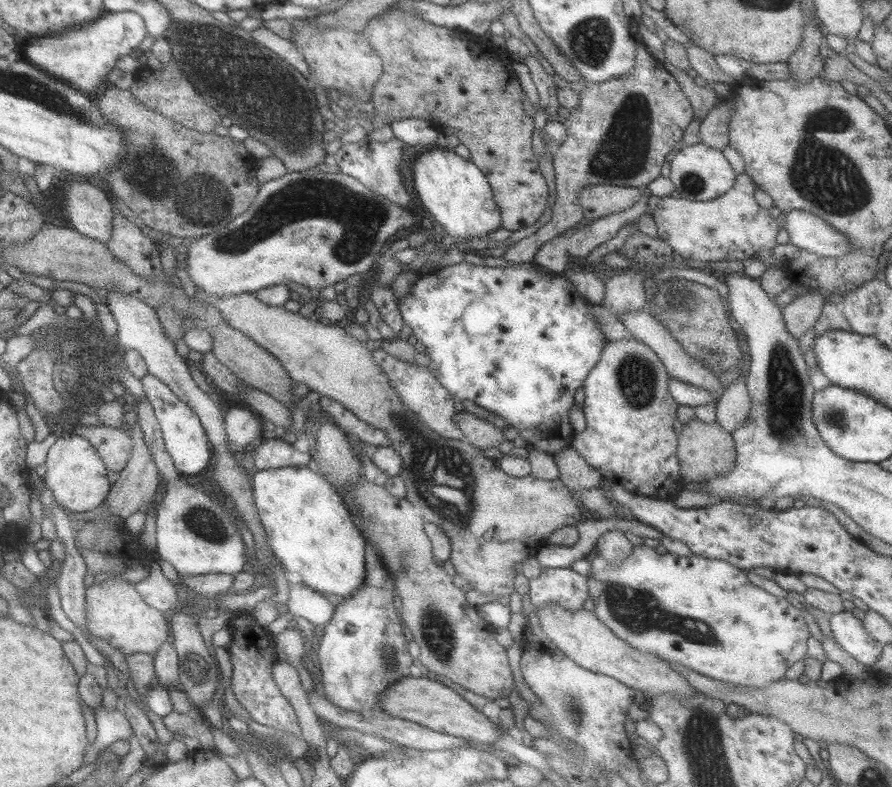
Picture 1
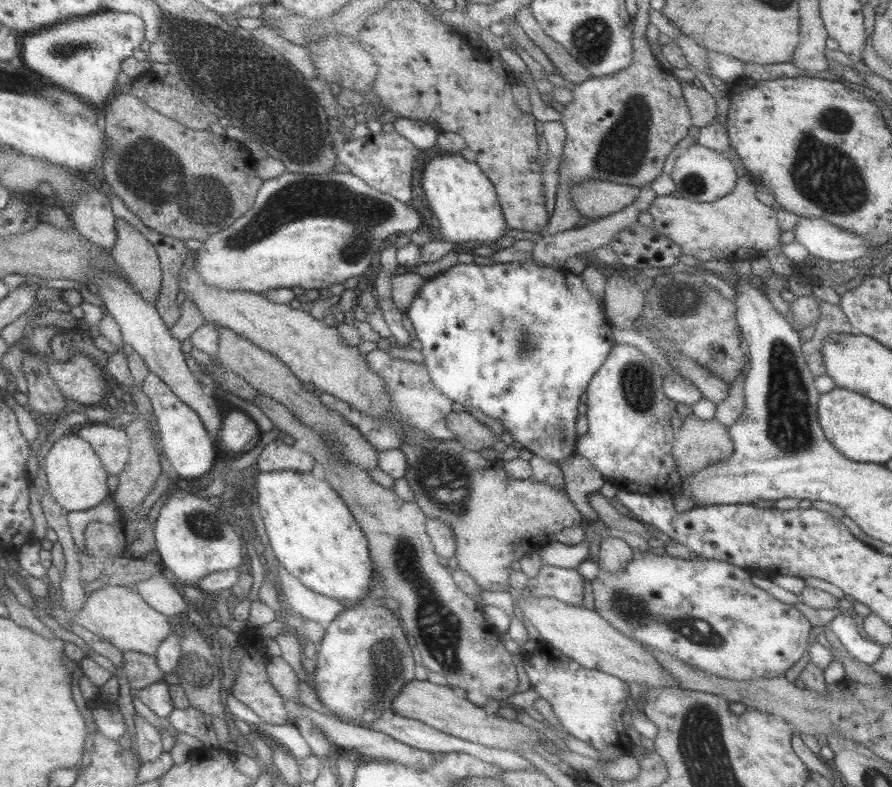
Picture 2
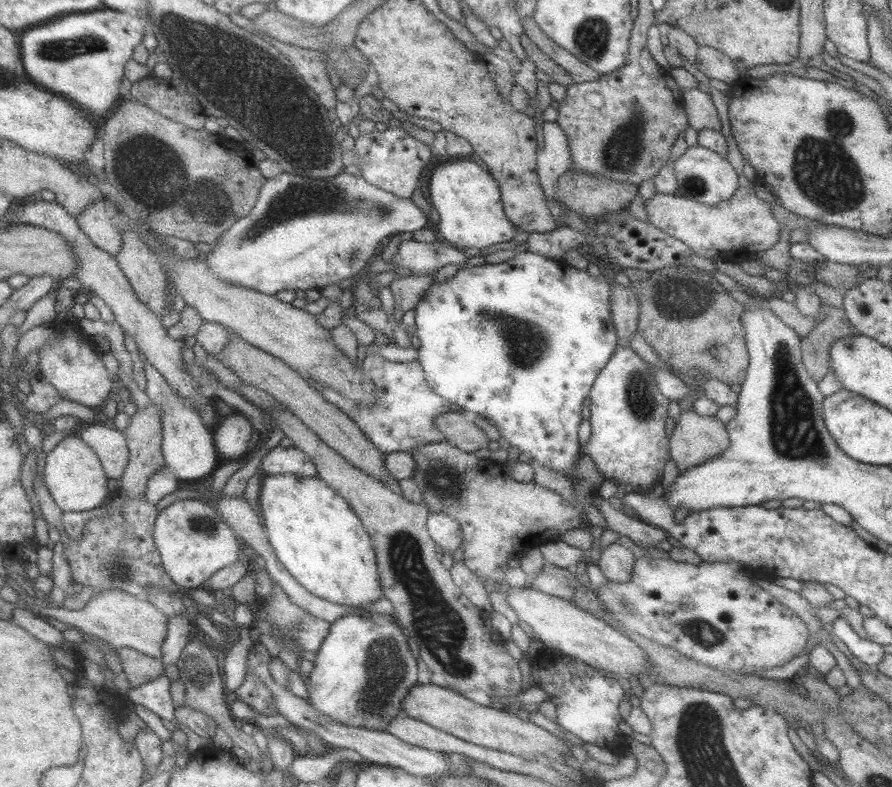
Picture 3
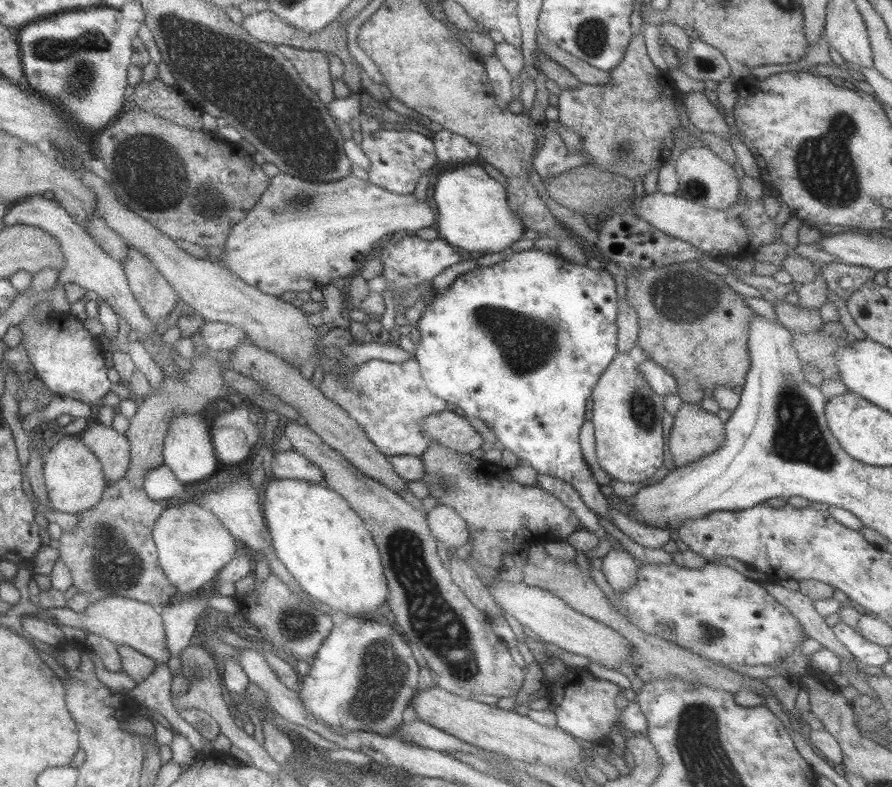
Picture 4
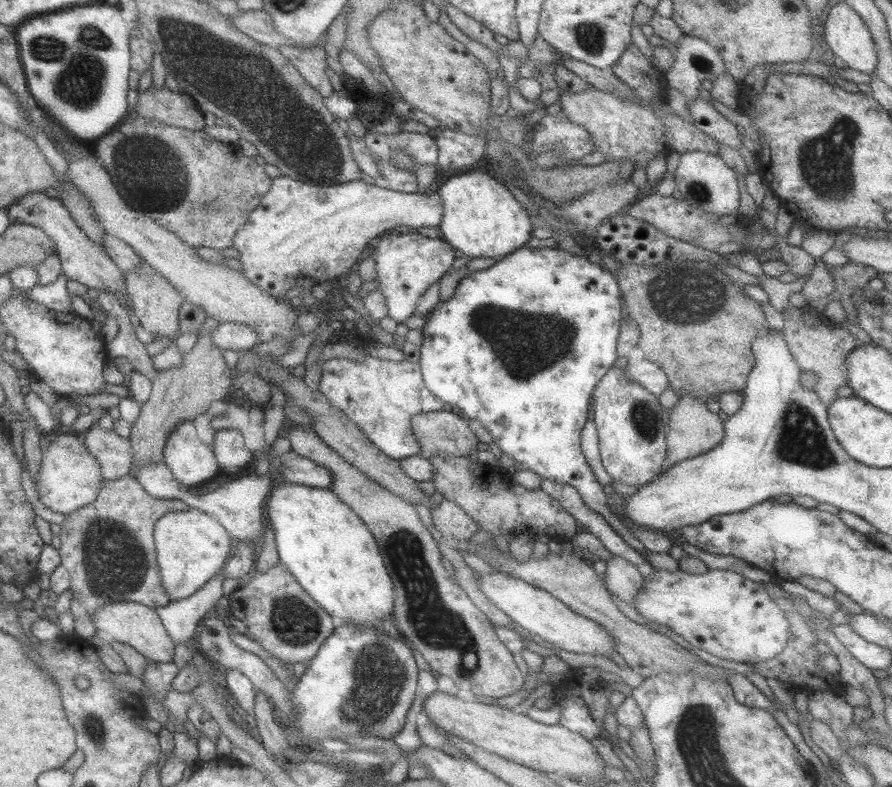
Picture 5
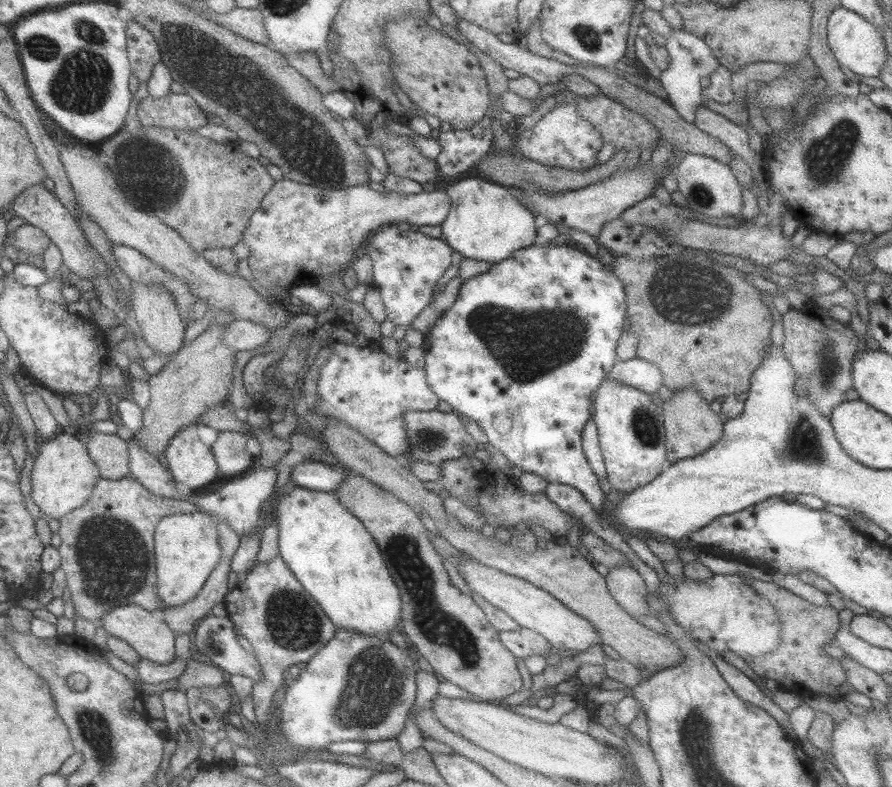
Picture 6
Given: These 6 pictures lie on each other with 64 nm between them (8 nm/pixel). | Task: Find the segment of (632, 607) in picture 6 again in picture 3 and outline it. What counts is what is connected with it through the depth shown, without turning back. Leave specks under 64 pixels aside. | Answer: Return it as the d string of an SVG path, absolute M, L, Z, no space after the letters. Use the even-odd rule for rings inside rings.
M616 540L600 552L598 567L606 579L623 584L625 580L629 580L629 572L633 568L634 560L635 557L629 548Z

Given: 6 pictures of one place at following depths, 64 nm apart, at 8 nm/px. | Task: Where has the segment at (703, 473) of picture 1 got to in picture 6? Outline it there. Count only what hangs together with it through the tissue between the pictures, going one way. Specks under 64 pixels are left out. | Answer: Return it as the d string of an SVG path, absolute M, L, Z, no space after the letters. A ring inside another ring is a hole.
M693 385L674 392L667 401L659 405L666 438L664 442L667 451L666 459L669 464L701 454L721 438L723 423L718 414L709 409L708 403L703 400L701 393Z

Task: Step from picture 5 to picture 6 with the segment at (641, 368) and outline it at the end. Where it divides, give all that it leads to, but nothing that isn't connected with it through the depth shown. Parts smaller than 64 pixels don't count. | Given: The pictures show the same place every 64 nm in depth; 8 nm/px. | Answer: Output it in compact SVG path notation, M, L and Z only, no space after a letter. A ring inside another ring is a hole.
M640 357L617 361L606 378L625 386L633 386L649 395L657 393L658 388L663 384L663 376L658 368L650 362L641 360Z

